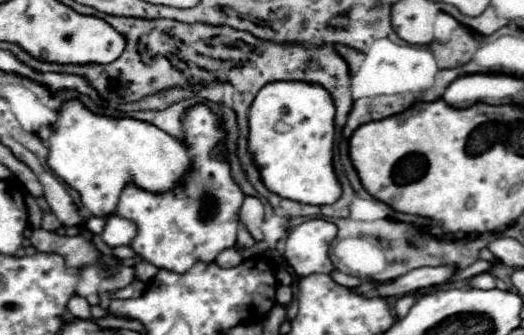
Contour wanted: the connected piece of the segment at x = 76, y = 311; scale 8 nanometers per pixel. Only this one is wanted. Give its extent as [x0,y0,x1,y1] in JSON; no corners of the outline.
[69,295,91,319]

